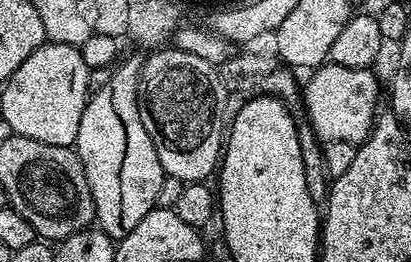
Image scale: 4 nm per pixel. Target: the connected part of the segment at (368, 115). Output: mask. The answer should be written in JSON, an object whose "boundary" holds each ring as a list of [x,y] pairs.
{"boundary":[[[325,62],[311,73],[308,81],[302,84],[302,95],[306,119],[312,123],[316,137],[322,142],[350,142],[357,146],[368,139],[378,115],[380,104],[380,84],[376,81],[372,68],[351,68]]]}

